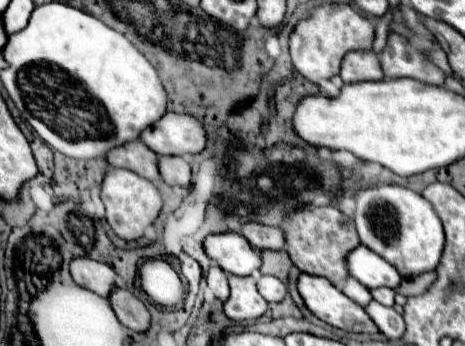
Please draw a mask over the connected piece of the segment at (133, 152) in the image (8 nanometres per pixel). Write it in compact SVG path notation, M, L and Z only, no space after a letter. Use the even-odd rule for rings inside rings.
M131 141L131 143L125 143L123 147L115 147L107 151L105 161L111 167L129 169L149 181L159 179L157 155L151 149L147 149L141 141Z

